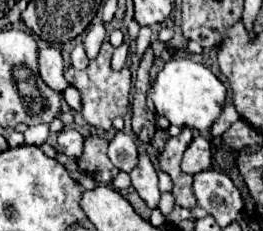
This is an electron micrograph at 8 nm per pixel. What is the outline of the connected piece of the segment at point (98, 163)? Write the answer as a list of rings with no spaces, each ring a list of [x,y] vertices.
[[[99,136],[85,138],[85,150],[81,158],[77,160],[77,166],[89,174],[99,184],[111,184],[113,178],[119,174],[119,170],[111,164],[107,158],[107,142]]]

